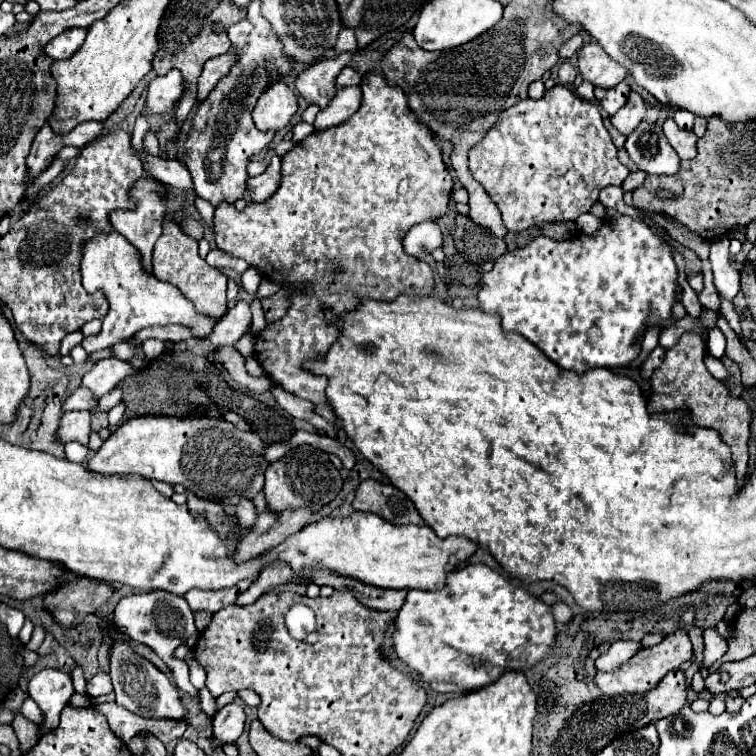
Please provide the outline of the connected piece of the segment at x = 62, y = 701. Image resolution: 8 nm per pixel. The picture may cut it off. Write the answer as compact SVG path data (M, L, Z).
M45 668L39 674L35 674L29 680L27 690L29 690L29 696L37 702L37 706L45 714L43 732L49 732L57 726L61 710L65 708L69 698L75 694L71 676L55 668Z

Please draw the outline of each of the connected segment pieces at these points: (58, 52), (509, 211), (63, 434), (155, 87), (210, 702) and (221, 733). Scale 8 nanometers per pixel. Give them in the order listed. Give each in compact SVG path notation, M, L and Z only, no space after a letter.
M69 28L67 32L61 32L59 36L55 36L47 46L45 52L53 58L53 60L63 60L63 58L71 58L71 54L77 52L77 48L81 48L81 44L85 42L87 30L85 28Z
M557 84L557 86L553 86L551 90L547 90L541 100L531 100L531 98L527 98L527 100L523 100L523 102L519 102L519 104L515 104L515 106L503 110L503 112L499 114L499 120L495 122L495 126L487 132L487 136L485 136L479 144L475 144L475 146L471 148L471 152L469 152L469 170L471 170L473 178L487 190L487 194L489 194L491 200L497 204L497 208L501 210L503 224L505 224L505 228L507 228L509 232L523 232L523 230L527 230L527 228L539 224L539 222L577 220L579 214L589 212L589 208L597 202L601 188L605 188L605 186L609 186L609 184L619 186L619 184L623 184L623 180L625 180L627 174L629 174L627 166L623 166L623 164L619 162L619 158L617 158L617 146L613 144L609 132L607 132L605 126L603 126L603 118L601 118L599 106L597 106L595 102L581 100L581 98L575 96L569 88L565 88L563 84Z
M73 410L65 412L59 422L59 432L55 434L55 440L61 444L67 444L71 440L87 440L89 436L89 412L87 410Z
M171 70L167 76L157 76L149 82L145 108L149 114L155 112L173 112L183 96L183 76L177 70Z
M203 688L203 690L199 690L199 694L201 694L201 704L203 704L203 712L207 714L207 716L213 716L215 714L215 698L209 694L209 690L207 688Z
M237 702L227 704L213 716L213 738L215 744L235 742L245 730L245 712Z

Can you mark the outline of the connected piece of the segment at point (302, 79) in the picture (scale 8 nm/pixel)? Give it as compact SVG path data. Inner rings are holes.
M339 54L333 60L321 60L301 74L293 78L293 88L297 94L301 94L309 104L319 106L321 110L329 106L329 102L337 94L337 76L351 62L351 56Z

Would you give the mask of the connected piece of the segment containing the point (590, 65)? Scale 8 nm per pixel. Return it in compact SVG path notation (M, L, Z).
M589 42L579 50L579 74L593 86L613 88L627 76L627 70L611 60L597 42Z

